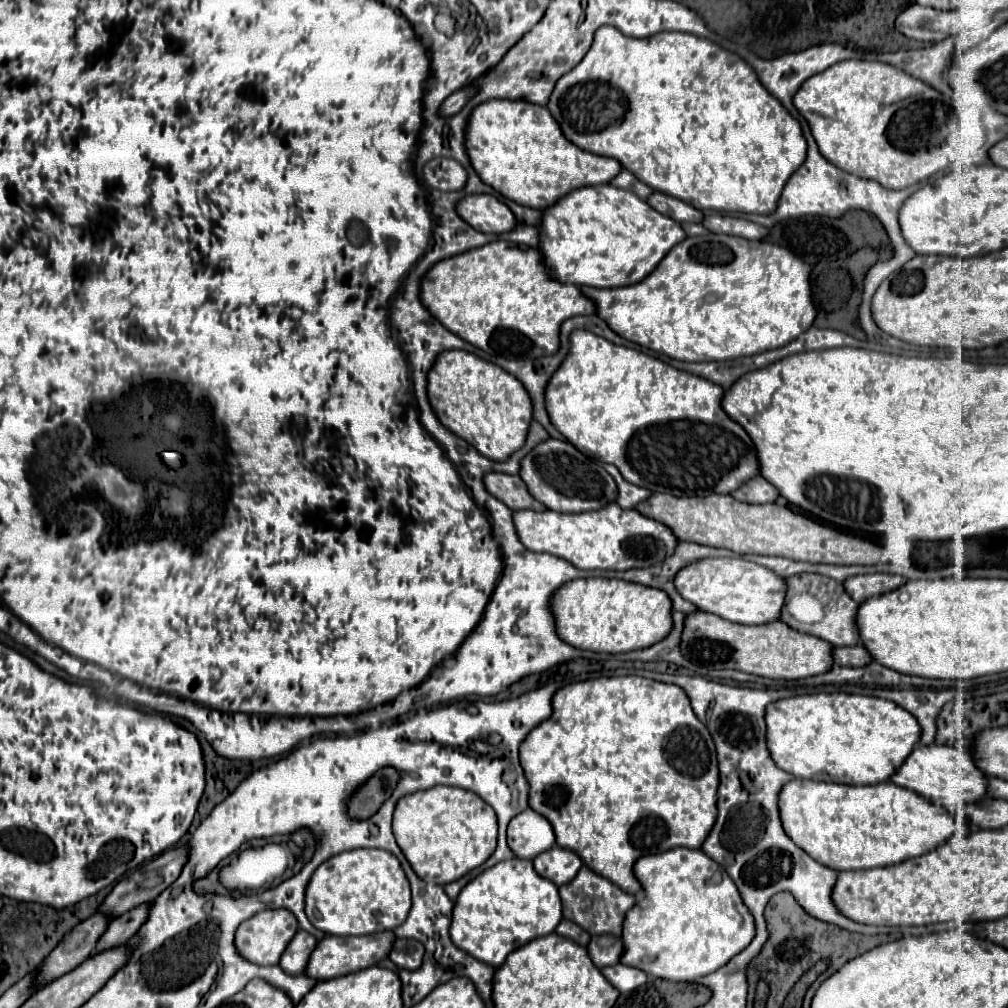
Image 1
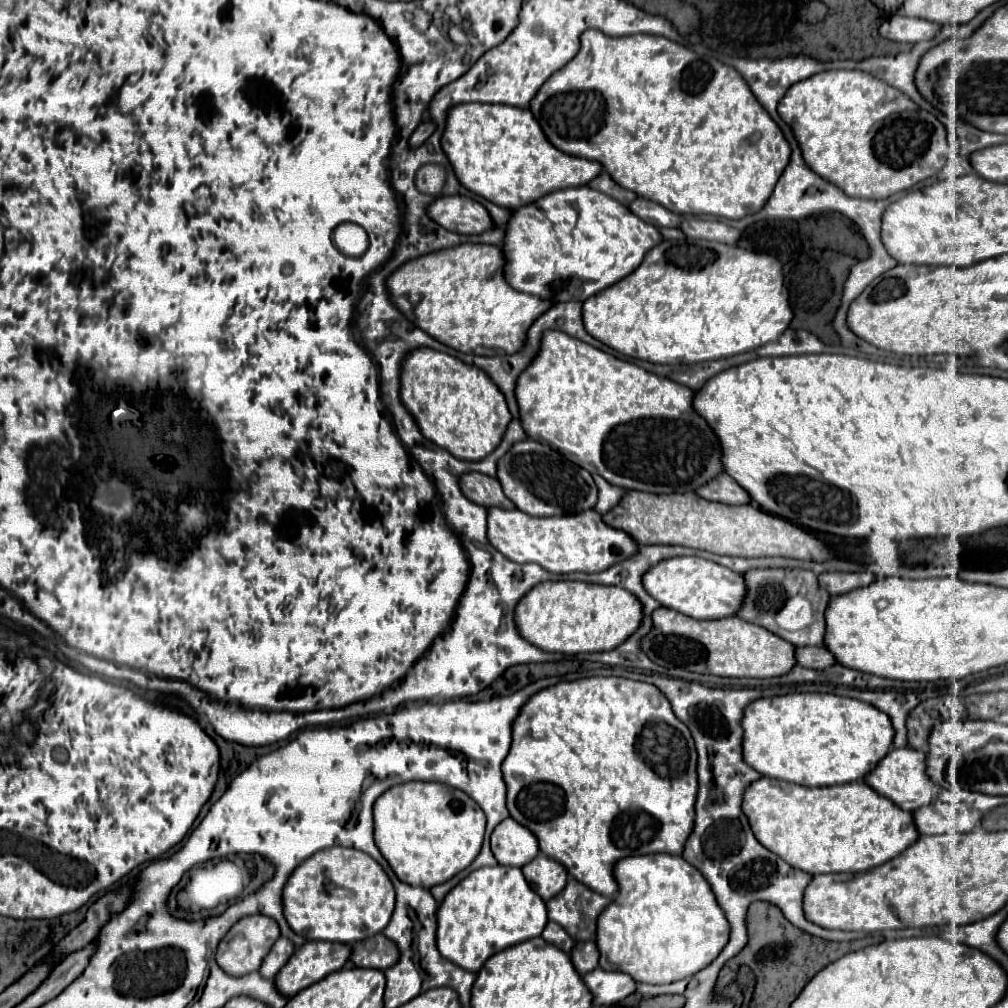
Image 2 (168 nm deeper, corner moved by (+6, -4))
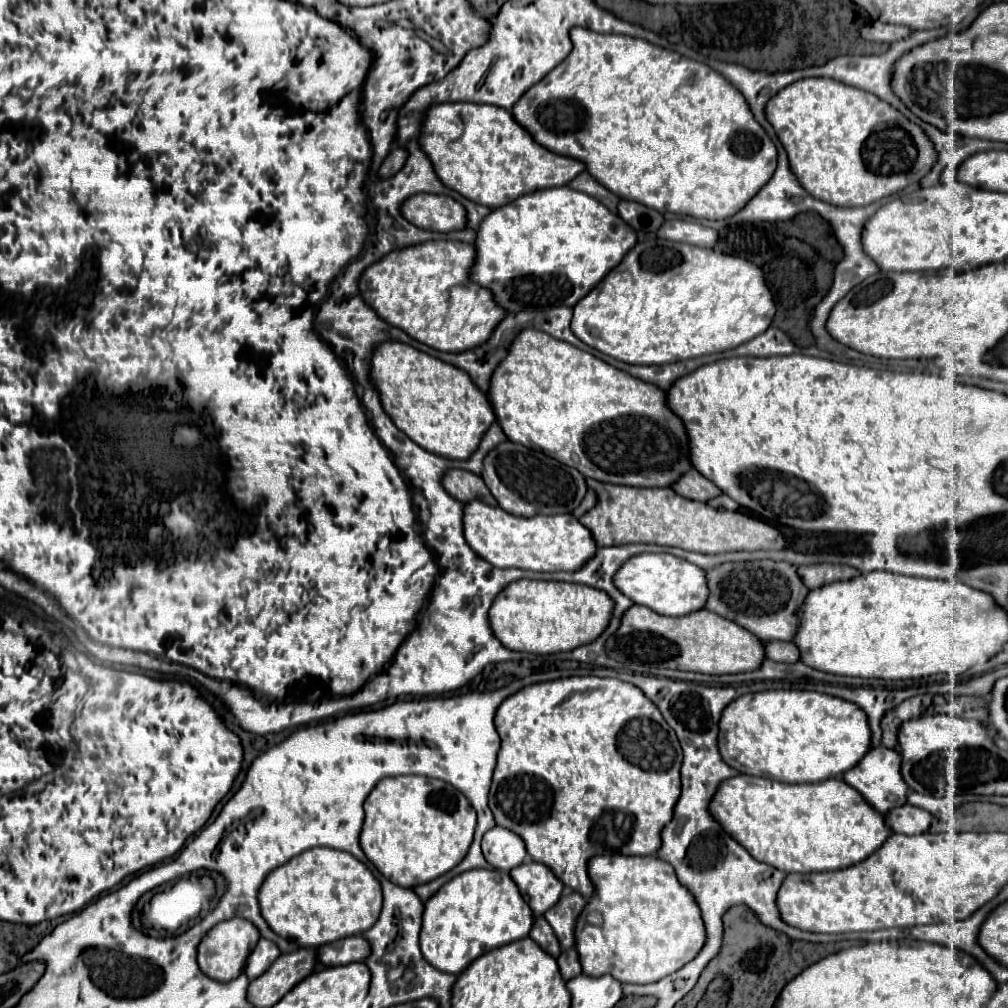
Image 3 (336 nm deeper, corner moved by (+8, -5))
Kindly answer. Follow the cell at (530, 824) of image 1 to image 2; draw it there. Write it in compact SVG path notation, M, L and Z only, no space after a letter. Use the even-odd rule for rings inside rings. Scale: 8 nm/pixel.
M509 817L491 833L491 851L499 865L523 867L539 853L539 847L535 835Z

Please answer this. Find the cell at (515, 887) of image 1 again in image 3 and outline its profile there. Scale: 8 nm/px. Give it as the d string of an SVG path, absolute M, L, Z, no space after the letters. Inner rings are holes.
M493 868L467 870L455 876L451 882L447 882L435 896L427 900L423 912L423 928L421 928L421 952L425 960L437 970L449 974L461 974L481 954L529 936L531 926L533 926L533 912L529 910L529 904L523 902L517 884L513 882L513 878L509 878L509 872L501 872Z

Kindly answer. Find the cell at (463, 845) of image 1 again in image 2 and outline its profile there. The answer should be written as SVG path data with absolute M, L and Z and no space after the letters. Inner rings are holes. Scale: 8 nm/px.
M409 781L387 789L373 805L375 845L399 881L425 889L445 883L479 855L485 813L467 793L445 783Z

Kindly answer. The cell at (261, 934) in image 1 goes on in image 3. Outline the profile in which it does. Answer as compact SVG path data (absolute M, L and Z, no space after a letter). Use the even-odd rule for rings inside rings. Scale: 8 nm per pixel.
M233 918L233 920L225 920L221 924L217 924L207 936L205 940L201 940L199 944L199 968L209 974L209 978L215 978L219 982L229 982L235 980L237 976L241 976L245 972L245 964L249 954L253 952L253 946L257 946L257 942L261 940L259 928L253 926L253 922L243 920L243 918Z

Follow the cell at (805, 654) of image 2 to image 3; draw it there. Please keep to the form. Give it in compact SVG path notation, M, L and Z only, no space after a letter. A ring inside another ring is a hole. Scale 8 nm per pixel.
M765 642L765 652L769 660L793 664L801 660L801 652L793 642Z

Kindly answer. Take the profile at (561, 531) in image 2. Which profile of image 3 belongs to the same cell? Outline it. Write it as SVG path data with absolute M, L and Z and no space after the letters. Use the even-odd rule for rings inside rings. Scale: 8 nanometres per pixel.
M479 500L465 504L465 540L487 562L497 568L523 568L533 572L577 572L597 552L595 538L573 514L561 516L511 516Z

